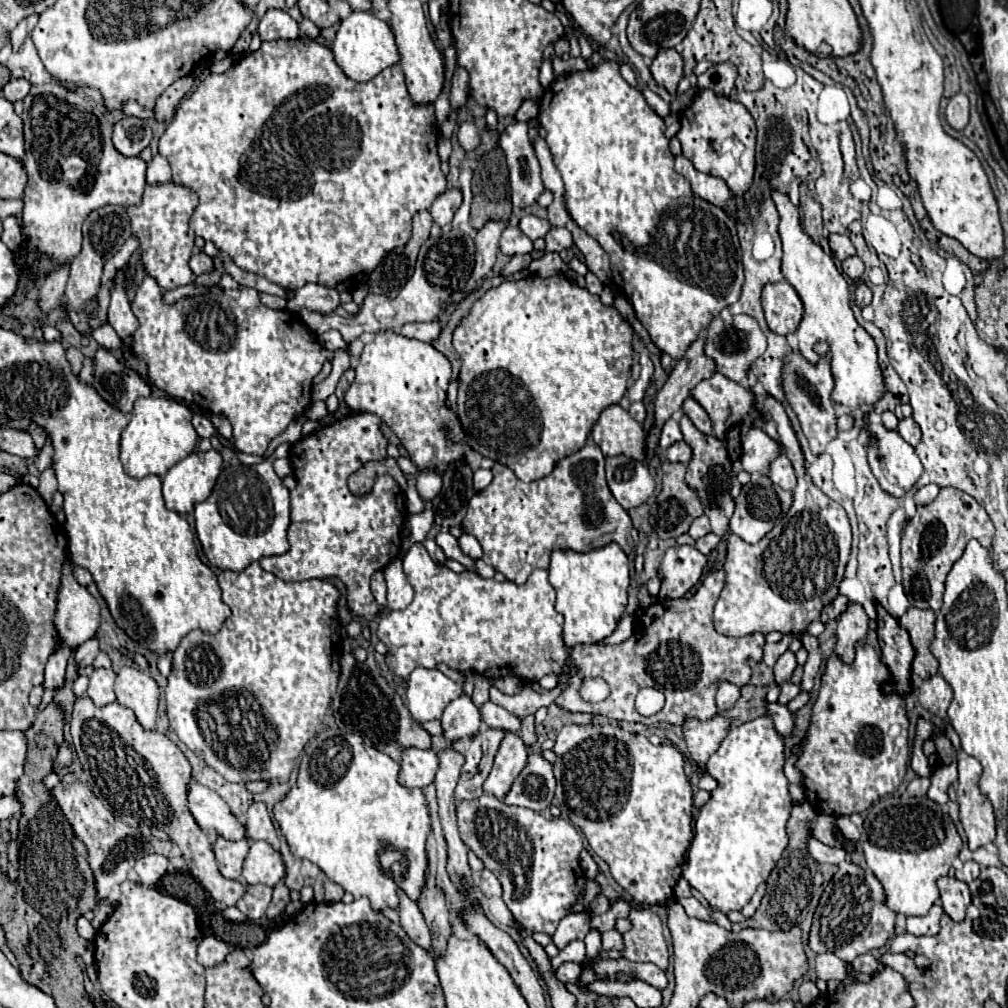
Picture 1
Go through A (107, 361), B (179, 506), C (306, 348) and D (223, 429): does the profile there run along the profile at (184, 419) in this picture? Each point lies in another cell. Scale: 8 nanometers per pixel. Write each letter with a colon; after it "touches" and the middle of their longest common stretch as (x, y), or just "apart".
A: touches (136, 400)
B: touches (178, 462)
C: touches (182, 401)
D: apart

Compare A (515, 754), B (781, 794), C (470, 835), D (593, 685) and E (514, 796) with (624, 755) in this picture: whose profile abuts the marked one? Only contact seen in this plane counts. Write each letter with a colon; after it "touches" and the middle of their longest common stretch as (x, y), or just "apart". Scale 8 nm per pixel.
A: apart
B: touches (689, 845)
C: touches (576, 826)
D: apart
E: touches (556, 783)

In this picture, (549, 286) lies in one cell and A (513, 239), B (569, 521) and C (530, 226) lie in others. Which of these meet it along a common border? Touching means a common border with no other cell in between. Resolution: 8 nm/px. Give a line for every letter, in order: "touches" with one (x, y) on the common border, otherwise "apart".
A: apart
B: touches (544, 476)
C: apart

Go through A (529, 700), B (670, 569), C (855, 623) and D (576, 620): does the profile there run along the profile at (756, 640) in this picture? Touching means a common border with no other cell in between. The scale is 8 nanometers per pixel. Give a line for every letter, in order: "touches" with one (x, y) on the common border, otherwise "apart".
A: touches (564, 690)
B: touches (669, 598)
C: apart
D: touches (583, 643)

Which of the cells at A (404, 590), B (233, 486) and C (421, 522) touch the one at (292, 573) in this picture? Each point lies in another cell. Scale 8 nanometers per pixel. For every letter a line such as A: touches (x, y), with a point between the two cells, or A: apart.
A: touches (391, 561)
B: touches (286, 532)
C: touches (400, 545)

